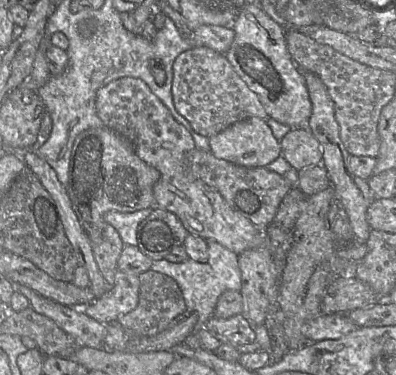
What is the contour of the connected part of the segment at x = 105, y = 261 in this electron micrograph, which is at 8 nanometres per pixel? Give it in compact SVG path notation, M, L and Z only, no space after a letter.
M107 222L103 229L102 242L92 244L94 259L109 287L114 285L115 275L118 270L117 262L124 246L125 244L117 230Z

